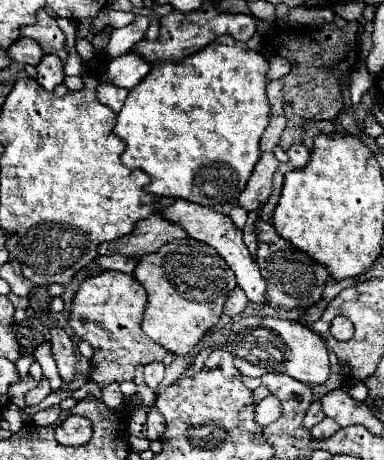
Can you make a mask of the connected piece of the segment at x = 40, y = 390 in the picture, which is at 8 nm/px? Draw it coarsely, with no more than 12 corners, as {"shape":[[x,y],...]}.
{"shape":[[43,380],[25,394],[27,406],[37,406],[49,392]]}

